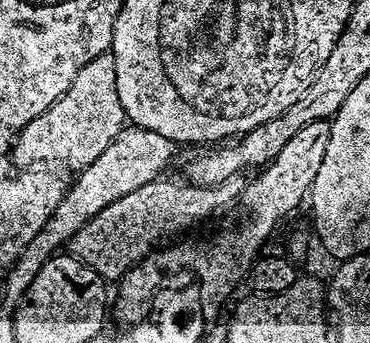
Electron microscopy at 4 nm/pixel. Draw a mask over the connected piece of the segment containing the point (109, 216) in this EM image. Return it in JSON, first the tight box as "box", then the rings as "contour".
{"box":[66,177,242,281],"contour":[[[161,177],[155,183],[142,185],[134,193],[126,193],[122,201],[106,205],[98,217],[94,217],[66,245],[67,254],[82,261],[105,281],[118,281],[133,265],[151,255],[165,241],[180,237],[183,231],[199,225],[203,219],[227,209],[239,200],[242,183],[239,178],[227,179],[217,187],[194,187],[187,182],[167,183]]]}

